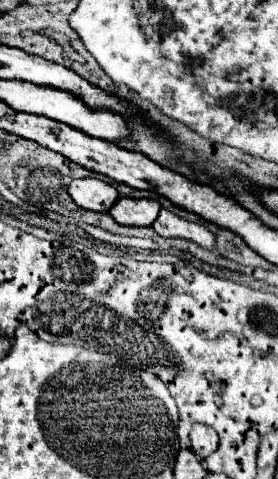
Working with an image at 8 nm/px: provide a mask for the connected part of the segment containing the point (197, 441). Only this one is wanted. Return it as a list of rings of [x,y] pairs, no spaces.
[[[194,423],[190,431],[190,443],[192,443],[190,449],[198,455],[198,459],[206,459],[218,449],[218,433],[208,425]]]

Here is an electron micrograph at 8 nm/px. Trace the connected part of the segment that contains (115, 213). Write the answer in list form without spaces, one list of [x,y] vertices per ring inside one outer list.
[[[120,197],[116,205],[110,209],[110,215],[120,225],[138,225],[138,227],[150,227],[154,219],[158,217],[160,203],[154,199],[130,199]]]

